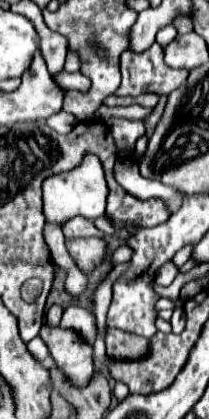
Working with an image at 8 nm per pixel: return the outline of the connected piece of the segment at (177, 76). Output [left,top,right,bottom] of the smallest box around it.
[114,43,186,97]

